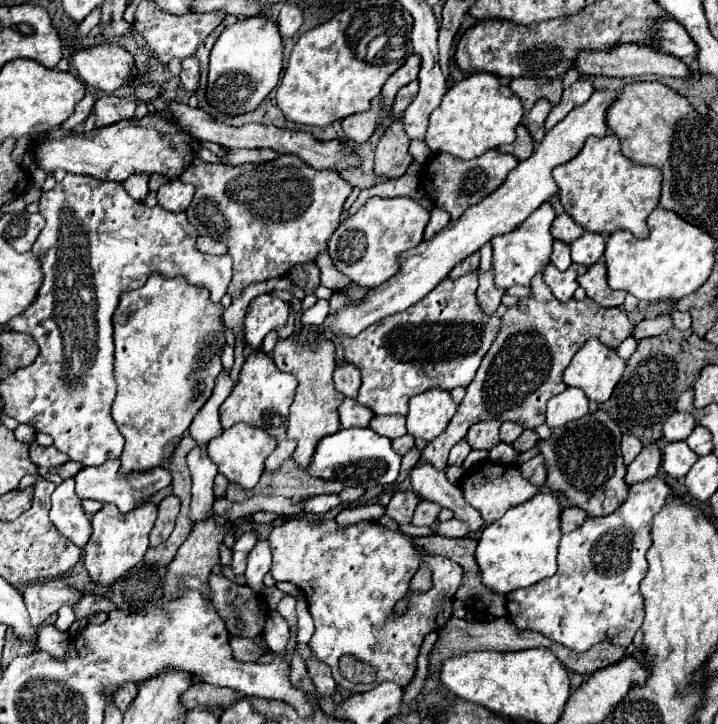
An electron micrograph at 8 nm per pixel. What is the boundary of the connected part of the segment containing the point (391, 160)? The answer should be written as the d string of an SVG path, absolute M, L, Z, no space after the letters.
M394 120L384 136L380 138L376 146L376 160L374 160L374 172L386 180L400 178L408 164L412 162L412 156L408 152L410 138L404 132L402 120Z

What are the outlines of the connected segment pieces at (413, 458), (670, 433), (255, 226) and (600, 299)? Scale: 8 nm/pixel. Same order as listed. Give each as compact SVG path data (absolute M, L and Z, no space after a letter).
M412 448L406 456L402 456L402 470L400 470L400 476L398 476L396 482L406 480L406 478L410 476L412 468L418 464L418 460L420 460L420 450L418 450L418 448Z
M674 412L666 422L664 422L664 438L668 442L676 442L676 440L686 440L690 436L690 432L694 430L696 420L686 414L686 412Z
M280 154L276 160L264 164L208 164L200 156L184 168L178 176L182 182L190 182L196 188L194 200L188 206L188 222L194 224L200 236L222 236L228 246L228 254L234 260L234 276L228 286L232 300L240 298L244 288L256 282L266 282L276 276L286 276L294 266L312 262L320 250L326 248L328 238L336 230L342 214L342 204L352 192L352 186L344 182L334 170L316 170L294 154Z
M596 262L582 276L578 276L578 284L586 290L588 298L592 298L596 304L600 304L604 308L608 308L608 306L622 306L624 296L626 296L624 290L612 290L608 286L604 262Z

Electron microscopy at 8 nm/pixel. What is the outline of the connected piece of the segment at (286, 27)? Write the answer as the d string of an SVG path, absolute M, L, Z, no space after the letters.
M284 4L276 18L276 24L278 24L282 40L292 38L298 32L298 28L302 26L302 10L296 4Z

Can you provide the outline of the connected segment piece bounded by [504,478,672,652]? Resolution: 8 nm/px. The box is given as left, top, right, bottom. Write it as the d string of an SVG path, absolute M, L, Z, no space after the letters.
M660 478L644 480L630 488L628 500L616 512L604 518L588 518L576 532L564 534L558 548L558 572L552 578L540 580L528 588L520 588L504 596L506 610L510 614L512 624L518 630L528 628L540 632L546 638L564 644L566 648L572 648L576 652L584 652L606 638L612 644L628 646L644 620L644 606L642 606L642 596L638 586L648 570L646 550L652 544L650 538L652 516L666 504L666 498L670 494L672 488L664 480Z

